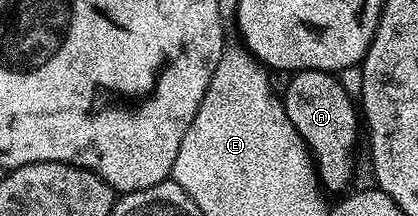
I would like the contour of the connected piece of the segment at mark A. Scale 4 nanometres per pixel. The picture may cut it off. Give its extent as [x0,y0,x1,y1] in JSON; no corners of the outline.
[283,70,357,191]

